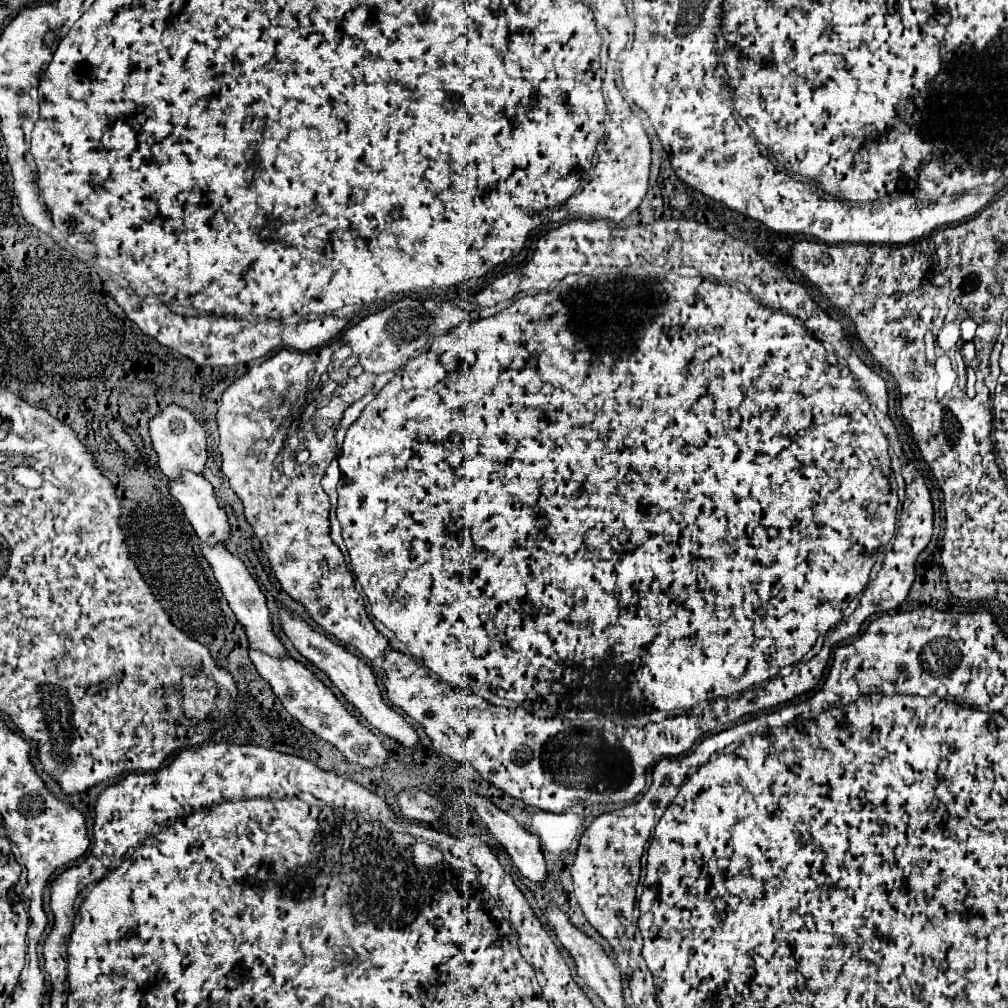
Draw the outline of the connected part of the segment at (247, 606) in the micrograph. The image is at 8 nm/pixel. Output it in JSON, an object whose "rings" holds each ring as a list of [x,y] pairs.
{"rings":[[[200,544],[202,546],[202,552],[206,556],[206,560],[212,564],[212,570],[214,570],[214,576],[220,584],[220,590],[224,594],[224,598],[228,600],[232,612],[236,614],[236,620],[242,624],[246,636],[248,636],[248,644],[254,648],[254,650],[260,650],[272,658],[286,658],[288,656],[288,650],[284,648],[284,644],[280,642],[280,638],[276,636],[274,628],[272,628],[272,618],[270,618],[270,612],[266,608],[266,598],[264,594],[260,592],[258,584],[254,582],[254,578],[250,576],[248,568],[244,566],[244,562],[236,556],[232,556],[226,548],[210,548],[208,544]]]}

